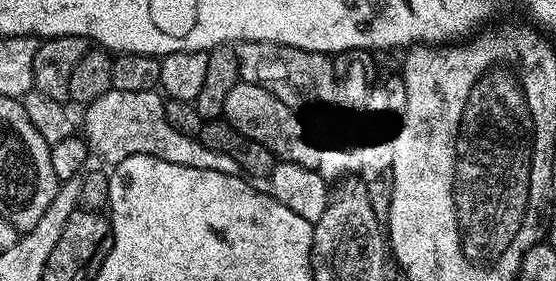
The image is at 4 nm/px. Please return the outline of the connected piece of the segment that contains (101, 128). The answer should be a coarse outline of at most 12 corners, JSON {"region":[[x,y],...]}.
{"region":[[118,91],[83,110],[89,150],[236,173],[234,159],[174,131],[156,91]]}

